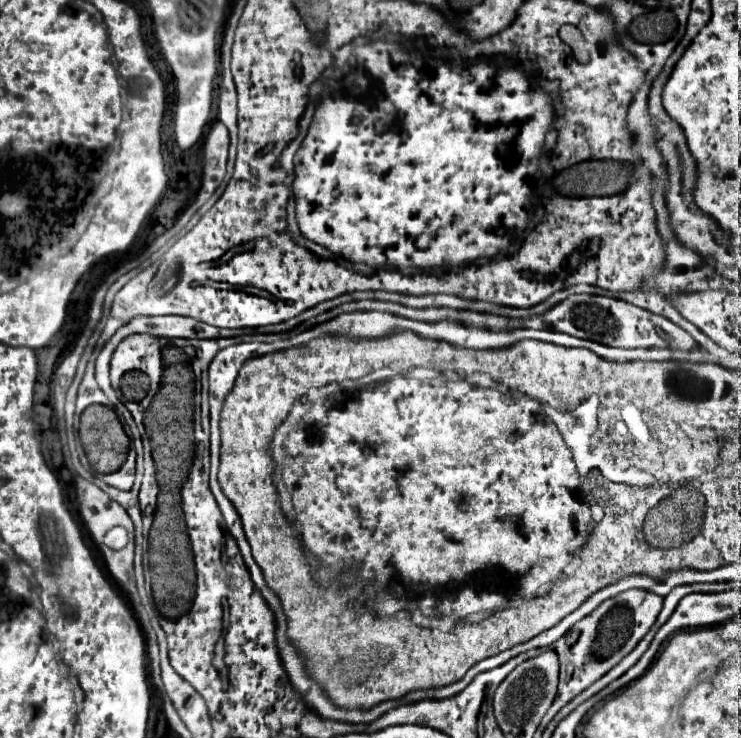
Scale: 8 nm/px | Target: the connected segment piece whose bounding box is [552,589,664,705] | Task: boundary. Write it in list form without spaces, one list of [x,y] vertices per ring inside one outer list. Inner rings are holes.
[[[640,589],[622,591],[616,597],[600,603],[596,611],[580,619],[566,635],[562,635],[552,645],[552,649],[562,657],[558,693],[560,697],[566,699],[558,699],[560,701],[558,705],[564,705],[570,699],[574,699],[580,691],[584,691],[588,685],[592,685],[596,679],[608,673],[624,655],[630,653],[636,647],[636,643],[654,625],[662,609],[662,601],[664,599],[660,599],[660,595],[652,595],[650,591],[640,591]]]

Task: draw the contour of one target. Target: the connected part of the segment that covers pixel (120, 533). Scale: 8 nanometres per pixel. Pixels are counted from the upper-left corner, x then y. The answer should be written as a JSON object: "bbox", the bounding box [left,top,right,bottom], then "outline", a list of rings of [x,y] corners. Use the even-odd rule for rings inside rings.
{"bbox":[104,525,130,551],"outline":[[[114,525],[112,532],[106,533],[104,537],[104,544],[112,549],[116,549],[116,551],[124,549],[128,545],[128,541],[130,541],[128,539],[128,531],[122,525]]]}

